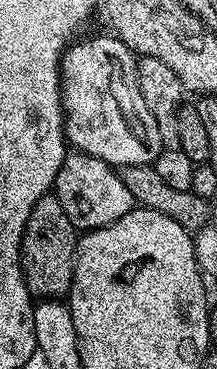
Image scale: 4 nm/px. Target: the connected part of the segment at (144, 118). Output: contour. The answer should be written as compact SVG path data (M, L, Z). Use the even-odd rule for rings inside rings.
M107 36L108 38L88 38L85 42L76 40L71 43L64 51L64 57L60 60L60 97L64 103L64 137L69 147L75 148L79 153L89 154L98 160L108 163L113 168L122 166L146 166L151 164L161 150L164 149L162 144L162 136L158 132L158 124L154 120L154 116L150 116L150 108L146 108L146 100L142 100L142 92L138 88L138 80L136 79L136 58L126 44L122 44L122 40L115 36Z

